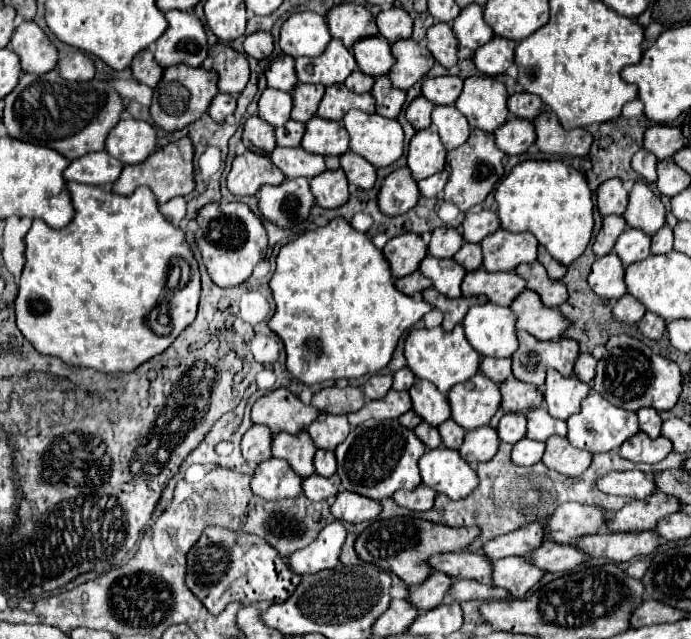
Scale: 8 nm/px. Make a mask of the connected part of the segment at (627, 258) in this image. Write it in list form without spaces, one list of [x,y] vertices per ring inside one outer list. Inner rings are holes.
[[[627,229],[625,233],[621,233],[621,237],[617,239],[617,245],[615,245],[615,253],[621,257],[623,265],[631,265],[631,263],[637,263],[637,261],[643,261],[645,257],[649,257],[651,253],[651,237],[645,235],[641,229]]]

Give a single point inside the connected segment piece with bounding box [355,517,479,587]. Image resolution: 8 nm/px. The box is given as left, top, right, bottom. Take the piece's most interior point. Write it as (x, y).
(403, 545)

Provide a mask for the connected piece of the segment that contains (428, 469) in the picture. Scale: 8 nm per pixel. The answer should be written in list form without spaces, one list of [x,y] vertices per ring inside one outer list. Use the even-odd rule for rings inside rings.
[[[447,447],[427,451],[419,459],[419,471],[425,485],[451,499],[463,499],[479,485],[477,473],[455,449]]]

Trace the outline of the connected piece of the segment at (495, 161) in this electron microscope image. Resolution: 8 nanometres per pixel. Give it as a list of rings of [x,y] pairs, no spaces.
[[[471,129],[471,137],[461,147],[449,151],[447,155],[447,171],[449,181],[445,185],[445,199],[455,203],[459,211],[469,211],[475,203],[481,203],[495,187],[495,183],[503,177],[503,157],[505,153],[495,147],[495,135],[483,133],[481,129]]]

